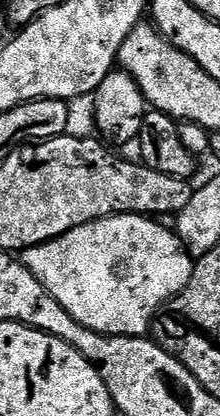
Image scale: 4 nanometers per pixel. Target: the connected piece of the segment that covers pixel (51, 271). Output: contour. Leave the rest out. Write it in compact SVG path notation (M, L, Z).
M134 214L106 216L100 220L89 222L85 226L77 226L49 242L26 248L21 253L21 259L23 265L33 274L33 278L37 278L37 282L41 282L41 286L45 286L45 290L49 290L49 294L53 294L53 298L57 298L57 302L61 302L61 306L65 306L65 310L69 310L69 314L73 314L73 318L77 318L77 322L81 322L81 326L89 326L89 330L97 330L106 336L147 336L152 331L155 318L159 315L163 305L174 296L178 296L187 287L193 267L193 259L187 253L186 246L182 244L182 240L175 230L159 224L158 219Z

